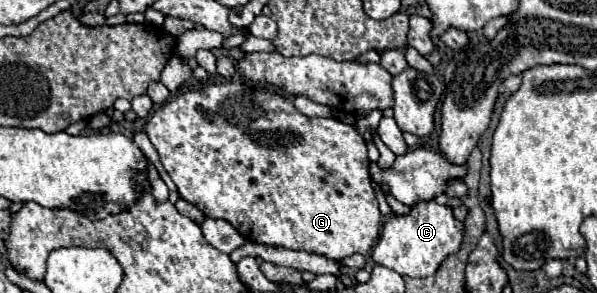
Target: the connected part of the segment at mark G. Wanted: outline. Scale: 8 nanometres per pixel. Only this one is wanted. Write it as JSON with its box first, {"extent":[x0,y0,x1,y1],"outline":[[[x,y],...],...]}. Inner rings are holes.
{"extent":[146,81,382,261],"outline":[[[228,81],[228,83],[220,83],[220,85],[208,85],[200,91],[188,91],[178,95],[176,99],[164,103],[162,107],[158,107],[152,117],[146,123],[146,135],[150,137],[152,145],[158,151],[160,163],[164,165],[166,173],[172,177],[172,181],[178,187],[178,193],[182,199],[186,199],[188,203],[196,205],[206,217],[214,217],[214,219],[224,219],[228,223],[232,223],[238,231],[242,231],[240,235],[244,239],[256,241],[256,243],[264,243],[264,245],[274,245],[274,247],[284,247],[284,249],[298,249],[298,251],[308,251],[308,253],[316,253],[334,261],[340,261],[348,255],[354,253],[362,253],[366,255],[378,235],[380,235],[380,223],[382,223],[382,215],[378,211],[378,201],[372,189],[372,181],[370,181],[370,159],[368,159],[368,151],[366,151],[366,141],[356,133],[356,129],[352,125],[344,125],[334,117],[306,117],[302,113],[296,111],[296,107],[292,105],[292,101],[288,101],[286,97],[278,95],[278,93],[270,93],[266,89],[252,89],[246,83],[236,83],[236,81]]]}

